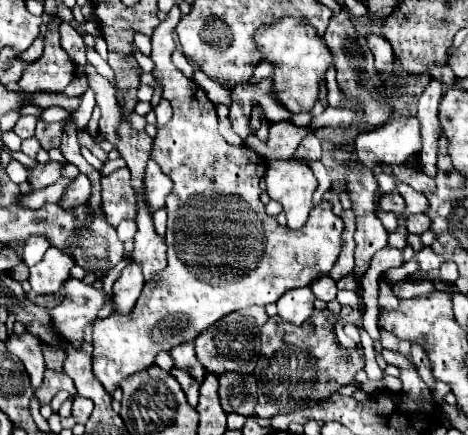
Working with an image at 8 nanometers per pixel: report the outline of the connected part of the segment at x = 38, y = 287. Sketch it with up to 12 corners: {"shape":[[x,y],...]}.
{"shape":[[58,248],[30,266],[36,294],[56,294],[74,260]]}

